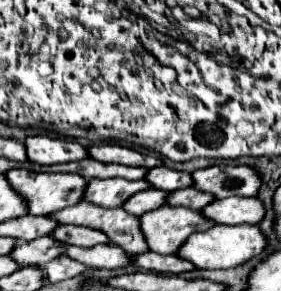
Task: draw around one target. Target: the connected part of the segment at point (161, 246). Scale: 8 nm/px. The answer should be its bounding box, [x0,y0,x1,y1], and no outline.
[138,207,214,255]

